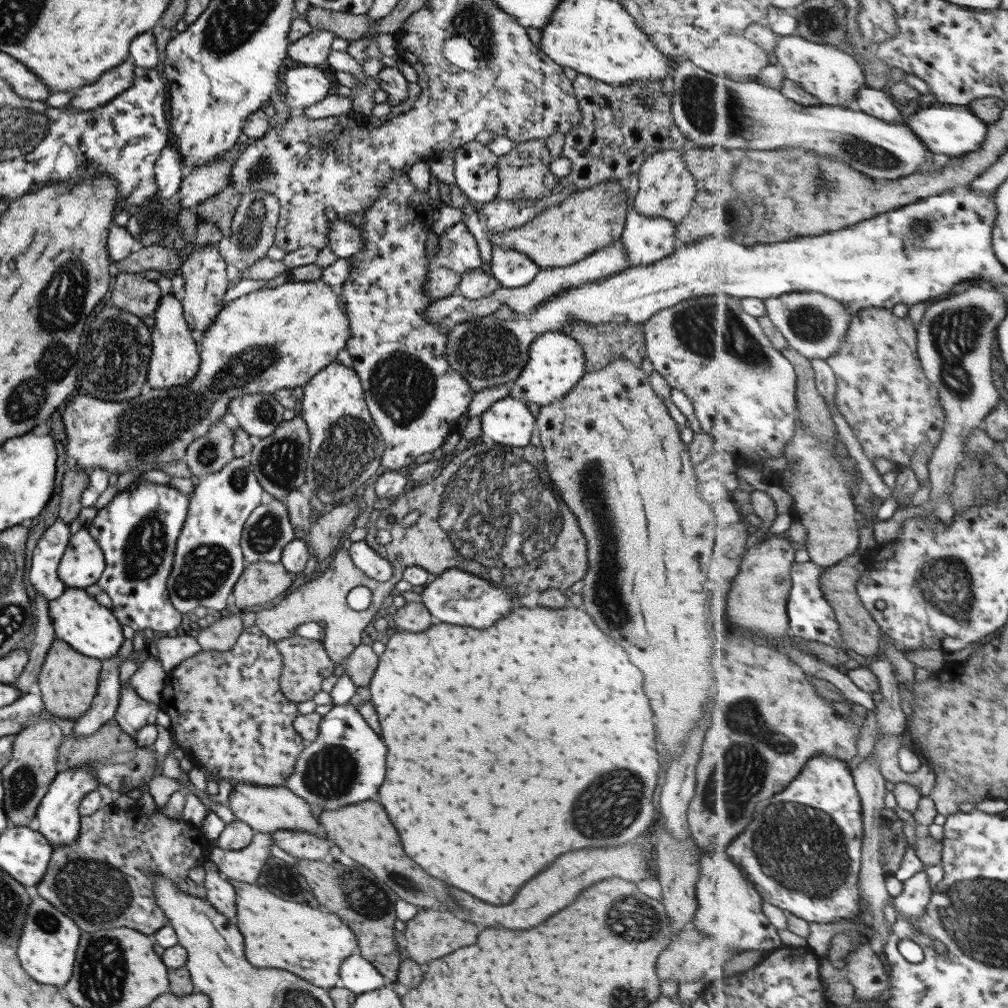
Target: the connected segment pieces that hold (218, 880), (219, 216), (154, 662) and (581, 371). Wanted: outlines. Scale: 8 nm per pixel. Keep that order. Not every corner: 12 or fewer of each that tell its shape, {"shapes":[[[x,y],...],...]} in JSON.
{"shapes":[[[209,858],[204,864],[209,903],[236,922],[235,888]],[[233,187],[202,202],[197,215],[222,232],[232,234],[233,214],[243,195]],[[150,653],[129,683],[142,703],[158,706],[167,673]],[[546,332],[509,396],[548,406],[586,374],[581,344]]]}

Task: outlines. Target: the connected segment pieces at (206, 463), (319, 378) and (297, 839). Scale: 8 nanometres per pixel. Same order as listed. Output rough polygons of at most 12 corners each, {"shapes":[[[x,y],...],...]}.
{"shapes":[[[221,421],[195,438],[184,459],[193,476],[219,472],[235,457]],[[337,361],[304,385],[308,496],[330,508],[381,473],[362,383]],[[282,829],[273,840],[296,859],[329,859],[332,842]]]}

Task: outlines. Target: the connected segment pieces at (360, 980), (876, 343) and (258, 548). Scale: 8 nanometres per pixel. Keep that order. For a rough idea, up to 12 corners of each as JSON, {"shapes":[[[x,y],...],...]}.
{"shapes":[[[358,951],[342,961],[340,986],[355,995],[388,984]],[[890,308],[852,319],[826,361],[838,411],[870,459],[913,469],[947,409],[919,326]],[[284,501],[260,503],[240,539],[245,564],[277,563],[294,539]]]}

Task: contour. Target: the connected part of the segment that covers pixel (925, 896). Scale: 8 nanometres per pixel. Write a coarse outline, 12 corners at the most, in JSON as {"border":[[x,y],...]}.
{"border":[[929,872],[907,880],[894,900],[898,917],[917,923],[933,896]]}

